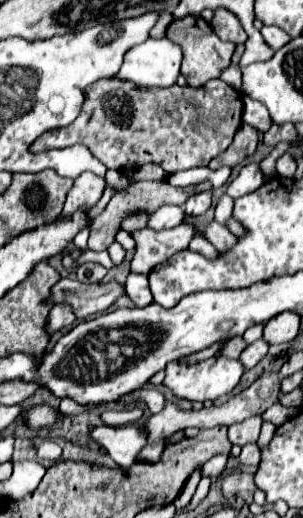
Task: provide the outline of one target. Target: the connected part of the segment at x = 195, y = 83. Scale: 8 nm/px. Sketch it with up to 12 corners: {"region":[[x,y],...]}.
{"region":[[201,16],[167,26],[183,48],[181,74],[199,88],[229,66],[235,44]]}

